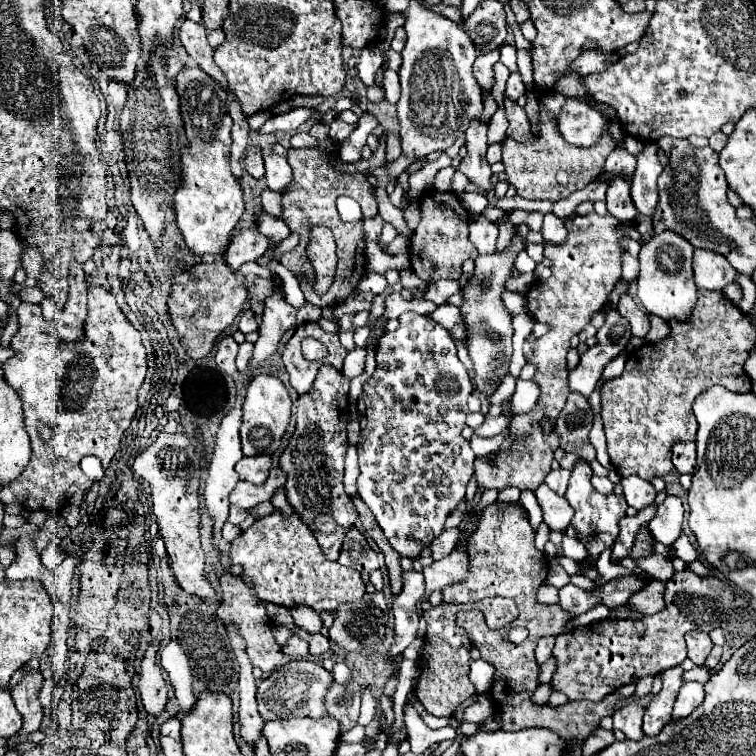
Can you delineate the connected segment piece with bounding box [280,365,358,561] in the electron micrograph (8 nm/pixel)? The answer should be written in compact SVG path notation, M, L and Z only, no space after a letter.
M322 365L310 393L298 399L296 429L290 437L286 451L280 457L280 469L288 475L286 495L294 511L308 525L316 537L324 557L336 561L346 531L358 519L358 513L344 493L344 455L348 449L346 425L348 425L348 379L330 365Z

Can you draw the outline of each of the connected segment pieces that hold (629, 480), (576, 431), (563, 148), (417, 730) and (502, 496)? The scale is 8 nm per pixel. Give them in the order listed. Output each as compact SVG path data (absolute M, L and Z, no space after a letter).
M622 477L622 487L630 507L640 511L646 505L654 505L656 489L650 485L650 481L642 481L640 477Z
M570 393L566 407L558 415L556 429L560 435L560 447L566 453L578 453L582 459L592 463L596 459L594 447L588 441L588 433L594 423L594 411L588 397L580 393Z
M548 93L542 99L540 105L540 133L538 133L538 145L518 145L516 141L504 139L502 141L502 163L506 167L506 179L510 185L516 187L516 195L532 201L548 199L548 201L560 201L568 197L570 193L584 189L588 183L592 183L598 173L604 171L604 155L608 155L616 145L614 141L598 141L596 147L584 149L574 147L562 139L562 135L556 131L554 117L560 113L564 105L564 95L560 93Z
M408 699L404 705L404 725L408 729L408 741L412 745L412 753L422 755L424 749L428 749L432 743L442 742L444 740L454 740L457 733L454 727L444 727L433 730L426 727L426 723L420 719L414 703Z
M508 487L504 491L498 493L498 503L506 503L506 505L514 505L520 501L520 489L516 487Z

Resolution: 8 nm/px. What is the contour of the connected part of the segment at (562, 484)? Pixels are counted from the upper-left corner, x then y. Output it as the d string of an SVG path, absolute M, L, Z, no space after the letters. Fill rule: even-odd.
M556 469L556 471L550 471L550 473L546 475L544 483L546 483L552 491L556 491L558 495L564 495L566 489L568 489L568 479L570 479L570 471L566 471L566 469Z

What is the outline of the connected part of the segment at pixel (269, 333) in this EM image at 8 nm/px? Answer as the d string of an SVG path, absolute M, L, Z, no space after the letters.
M274 283L274 293L264 303L264 315L258 327L258 341L254 343L254 353L250 359L250 369L260 367L276 349L286 331L296 327L296 311L284 301L282 289Z

